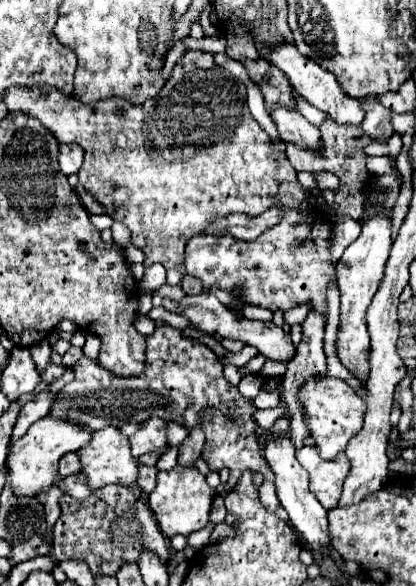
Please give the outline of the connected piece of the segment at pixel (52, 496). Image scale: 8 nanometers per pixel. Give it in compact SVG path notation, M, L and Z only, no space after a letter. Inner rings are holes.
M56 476L56 482L52 482L52 486L44 492L38 494L38 500L44 504L44 510L46 510L46 518L48 518L48 526L54 526L54 522L58 520L60 516L60 498L64 496L60 484L62 484L64 478Z

